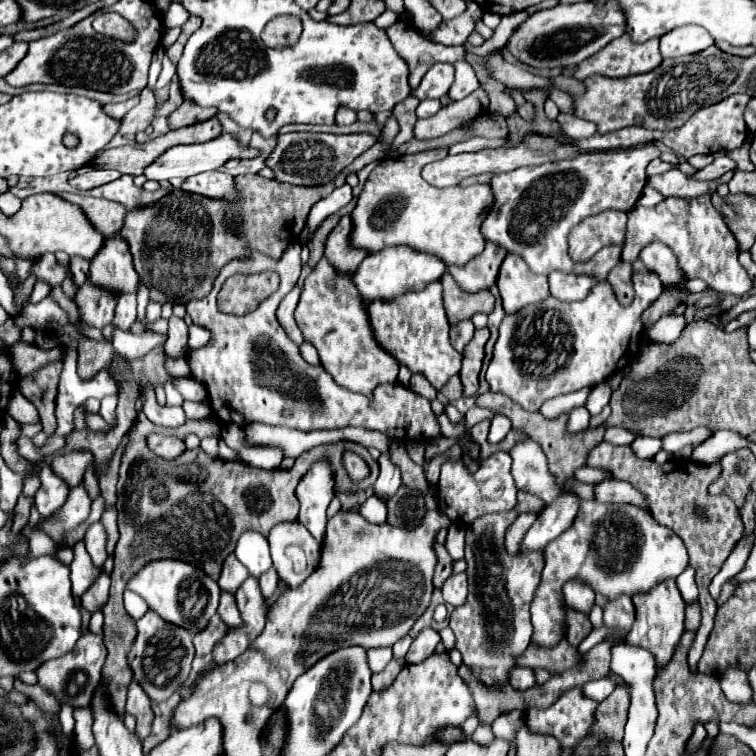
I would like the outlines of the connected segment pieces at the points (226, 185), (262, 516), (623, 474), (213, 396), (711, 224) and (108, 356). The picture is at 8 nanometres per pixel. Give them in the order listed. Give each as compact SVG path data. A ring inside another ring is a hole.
M218 170L206 171L200 175L192 175L182 183L184 191L192 191L192 193L200 193L212 199L230 199L234 201L238 197L236 189L234 189L234 177L228 173L222 173Z
M138 413L138 419L132 429L132 439L124 451L120 465L120 481L118 481L118 527L120 539L114 551L114 571L110 597L102 607L104 613L104 645L108 649L106 663L102 667L102 683L108 691L108 699L112 699L112 707L124 713L126 689L132 681L132 671L128 669L126 655L132 649L132 641L136 637L134 619L124 613L122 593L126 589L128 579L144 567L144 563L152 563L152 559L180 559L192 565L198 565L206 575L218 581L222 573L224 559L234 551L238 537L244 531L258 531L268 535L268 531L276 523L296 521L298 517L298 499L294 489L298 481L306 475L308 465L316 459L324 459L332 465L338 479L348 479L340 457L332 457L330 453L358 453L370 467L370 475L362 481L350 479L350 489L366 489L372 487L378 477L378 463L372 459L366 447L356 443L334 443L320 445L302 453L290 471L260 471L252 469L242 461L222 461L218 457L206 455L200 447L186 449L178 459L166 461L146 447L144 437L152 431L158 431L144 413Z
M602 441L590 451L586 465L606 469L616 479L628 481L636 489L640 489L648 497L652 517L660 525L672 529L684 541L690 555L690 567L696 569L696 585L700 589L700 609L702 609L702 623L696 631L696 639L688 653L688 665L696 673L698 659L702 657L708 635L714 627L714 615L716 615L716 601L710 597L708 585L742 537L742 519L732 499L728 499L728 495L716 495L716 497L708 495L708 487L720 477L720 463L716 461L712 465L702 465L690 459L674 457L666 465L658 465L652 459L638 459L630 447L616 447ZM694 507L706 507L706 519L698 519L694 515Z
M292 243L288 245L284 257L280 259L280 263L272 257L266 257L262 253L250 255L248 259L234 259L230 261L226 267L222 267L220 275L214 281L214 289L210 291L208 297L200 299L200 301L192 301L186 305L188 315L192 319L194 325L206 327L212 333L212 341L210 345L198 349L198 351L188 351L188 363L192 369L192 375L202 379L206 383L208 395L210 395L210 403L212 409L216 411L216 415L220 419L226 421L226 405L230 407L232 413L232 421L236 423L252 423L252 421L260 421L266 425L282 425L282 427L290 427L290 429L302 429L302 431L314 431L314 429L340 429L340 427L364 427L364 429L376 429L388 437L394 437L398 441L428 441L440 435L438 423L436 423L436 415L430 409L430 401L412 393L408 387L396 385L396 383L386 383L374 389L372 399L360 395L360 393L352 393L340 385L334 383L334 379L328 375L328 371L324 371L322 365L312 367L308 365L298 351L298 345L294 345L282 325L276 319L276 309L278 303L282 301L282 297L286 293L290 293L296 285L300 277L300 243ZM272 269L280 275L280 287L278 287L278 295L270 295L266 299L266 303L262 303L254 313L248 315L228 315L222 313L216 307L216 295L222 287L222 283L236 275L236 273L260 273Z
M700 195L692 199L666 197L652 209L636 205L628 213L628 231L626 243L622 247L622 261L632 263L634 259L638 259L642 247L652 241L660 241L672 249L680 263L680 269L686 273L688 279L700 277L722 295L740 297L752 289L748 273L738 263L738 243L724 223L724 217L712 207L710 195Z
M80 339L78 343L78 375L82 379L92 379L98 371L108 367L114 359L114 349L106 341Z

